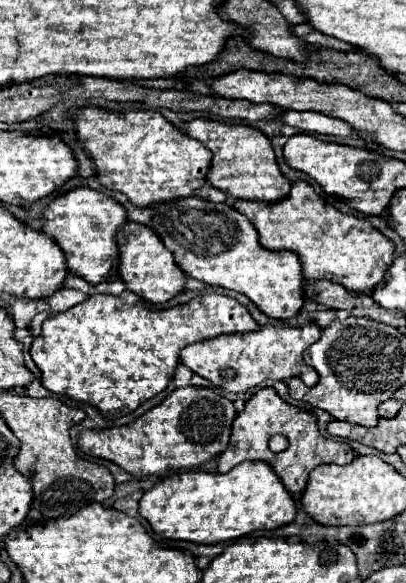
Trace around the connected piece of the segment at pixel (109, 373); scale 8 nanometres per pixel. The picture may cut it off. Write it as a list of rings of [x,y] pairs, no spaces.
[[[96,294],[88,300],[72,306],[66,312],[50,316],[44,320],[42,334],[34,338],[30,354],[40,370],[40,382],[54,394],[68,396],[76,402],[86,402],[96,406],[104,416],[124,410],[136,410],[144,400],[160,394],[174,376],[178,366],[180,350],[188,344],[208,340],[220,334],[238,334],[238,332],[254,332],[258,324],[252,320],[248,310],[234,298],[224,294],[204,294],[194,300],[166,308],[166,310],[150,310],[142,302],[130,306],[120,296],[112,294]]]

